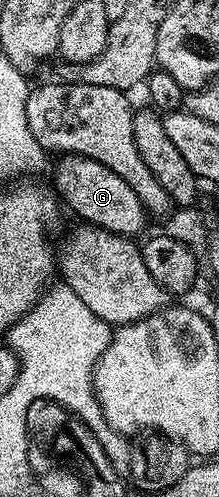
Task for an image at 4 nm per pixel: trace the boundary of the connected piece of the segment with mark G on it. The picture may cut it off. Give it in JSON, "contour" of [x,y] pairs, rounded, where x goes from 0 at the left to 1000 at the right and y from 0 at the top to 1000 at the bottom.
{"contour":[[[297,310],[292,320],[256,336],[256,376],[247,384],[279,402],[311,406],[311,416],[352,433],[352,443],[416,449],[429,457],[461,457],[525,473],[621,477],[658,457],[658,447],[685,441],[658,423],[648,404],[630,404],[630,388],[539,356],[507,340],[484,340],[425,320],[388,312]]]}

